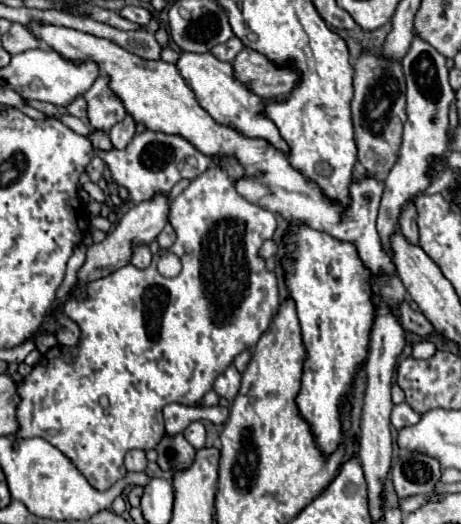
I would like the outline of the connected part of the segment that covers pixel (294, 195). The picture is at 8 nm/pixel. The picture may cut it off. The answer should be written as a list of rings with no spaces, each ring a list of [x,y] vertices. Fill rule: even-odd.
[[[32,21],[28,23],[28,31],[36,35],[36,39],[44,41],[50,49],[54,49],[60,57],[80,65],[86,61],[94,61],[98,69],[110,77],[110,89],[114,95],[124,103],[126,113],[136,121],[142,123],[150,131],[162,131],[168,135],[180,135],[188,139],[200,153],[212,159],[214,165],[222,165],[228,161],[238,161],[244,169],[244,177],[234,181],[236,191],[248,199],[250,203],[256,203],[272,213],[278,213],[292,225],[308,225],[312,229],[324,231],[332,235],[338,241],[352,243],[358,251],[360,261],[370,269],[372,275],[394,275],[394,263],[392,257],[382,249],[380,235],[376,231],[376,215],[380,207],[380,197],[384,191],[384,183],[368,175],[364,181],[350,185],[350,205],[336,203],[316,187],[310,179],[304,179],[300,171],[296,171],[286,155],[272,147],[266,139],[248,139],[246,135],[240,135],[234,127],[216,123],[208,111],[200,107],[200,101],[196,99],[194,91],[186,83],[186,79],[180,75],[178,67],[172,63],[166,63],[162,59],[142,59],[120,45],[94,37],[90,33],[82,33],[70,27],[58,27],[50,23]]]

